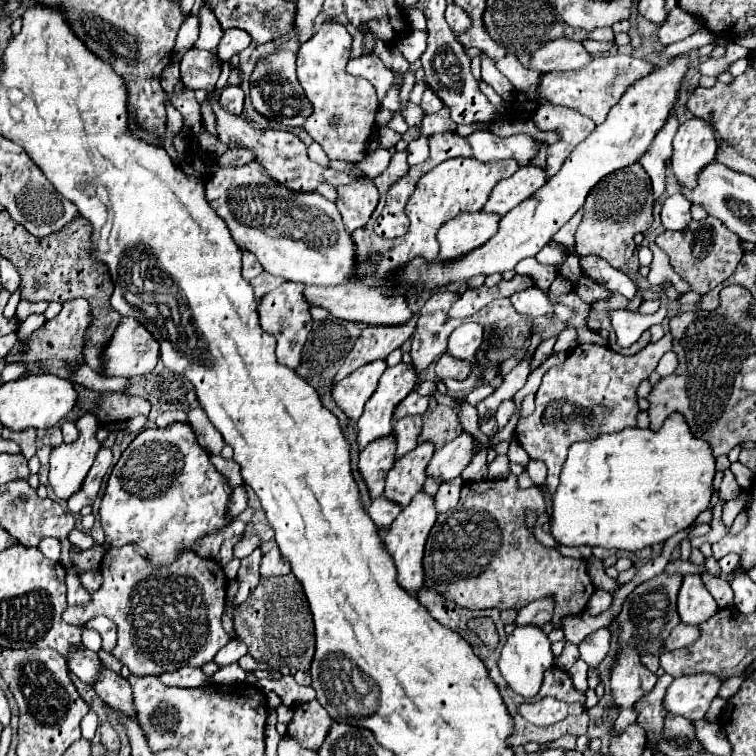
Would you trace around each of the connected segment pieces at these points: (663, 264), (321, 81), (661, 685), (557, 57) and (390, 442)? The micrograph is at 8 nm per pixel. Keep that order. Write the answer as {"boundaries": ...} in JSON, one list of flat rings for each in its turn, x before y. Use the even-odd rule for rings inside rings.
{"boundaries":[[[650,243,650,251,654,255,652,263,650,263,650,275,648,275,648,281,650,285,662,285,662,283,672,283,676,291,680,293,686,293,688,291,688,283,678,279,678,275,674,273,674,269,670,267,670,261,666,259,666,253,660,251,660,247,656,243]],[[326,19,324,27,298,49,298,81,312,103,312,115,306,119,302,129,322,145,328,159,338,159,346,163,358,163,366,157,368,141,374,133,374,115,380,107,376,89,372,83,360,77,348,75,346,63,350,59,352,35,336,19],[338,117,338,121,334,121]],[[662,675,658,677,658,683,654,685,654,689,644,695,640,701,634,703,634,711,638,713,636,723,642,725,646,729,648,735,658,735,658,731,662,731,662,723,664,723,664,706,662,697,668,689,668,685,672,683,674,677,670,675]],[[560,37,544,43,538,51,530,55,530,69,538,73,548,73,554,69,570,71,570,69,584,67,586,63,590,63,590,59,594,57,582,47,582,43]],[[388,435,386,439,376,439,366,447,366,451,360,453,358,471,370,491,370,499,376,499,384,491,384,479,394,465,394,435]]]}

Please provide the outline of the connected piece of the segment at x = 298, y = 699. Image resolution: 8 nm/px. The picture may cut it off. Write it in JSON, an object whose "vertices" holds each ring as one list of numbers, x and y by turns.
{"vertices":[[284,675,280,679,270,679,270,677,260,679,258,681,258,687,264,693,268,693,268,691,280,693,282,695,282,703,288,705,288,707,294,707,294,705,304,703,304,701,312,701,316,697,316,693,314,693,312,687,298,685,292,675]]}

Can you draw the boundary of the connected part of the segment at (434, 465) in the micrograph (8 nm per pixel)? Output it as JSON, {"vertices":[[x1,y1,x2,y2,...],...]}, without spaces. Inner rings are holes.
{"vertices":[[462,431,460,437,456,437,452,443,444,445,434,453,434,457,426,467,426,477,442,479,442,481,450,481,458,477,474,457,472,445,474,445,474,437]]}

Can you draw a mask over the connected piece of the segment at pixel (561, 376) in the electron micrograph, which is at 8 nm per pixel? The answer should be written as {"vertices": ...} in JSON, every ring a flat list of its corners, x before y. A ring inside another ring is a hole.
{"vertices":[[666,333,658,343,646,345,640,353,632,357,614,353,604,345,582,343,576,345,560,365,552,367,544,375,542,385,536,393,536,409,532,415,522,417,518,421,514,435,532,461,546,463,548,467,546,483,550,495,558,487,558,475,566,461,568,447,572,443,594,439,600,433,616,433,622,431,624,427,636,427,636,415,640,411,636,389,644,379,650,377,660,357,670,349,672,349,670,333],[590,407,596,407,596,411,590,411],[590,423,596,423,596,427,588,429,586,425]]}

